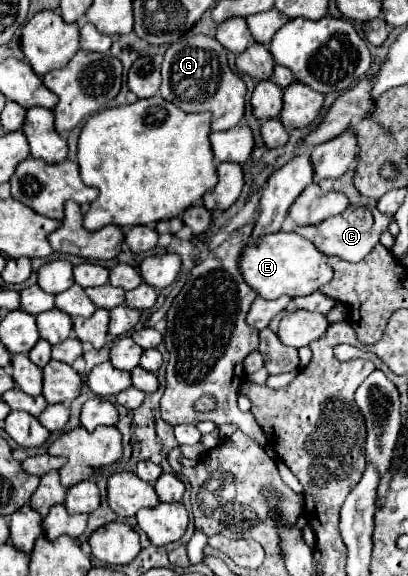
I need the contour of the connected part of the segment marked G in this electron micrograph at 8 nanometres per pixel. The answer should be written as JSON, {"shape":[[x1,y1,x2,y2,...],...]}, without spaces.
{"shape":[[184,35,172,43,162,61,160,95,186,113,212,113,212,131,240,123,246,107,246,83,230,69,226,49,210,35]]}

